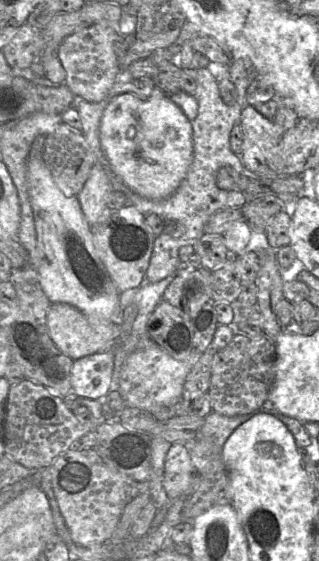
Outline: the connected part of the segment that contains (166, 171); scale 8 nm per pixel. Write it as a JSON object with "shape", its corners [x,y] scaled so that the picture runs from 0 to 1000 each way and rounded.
{"shape":[[[486,157],[464,176],[411,168],[357,173],[313,217],[310,246],[326,273],[386,324],[473,357],[533,351],[564,332],[605,287],[602,217],[524,168]]]}

